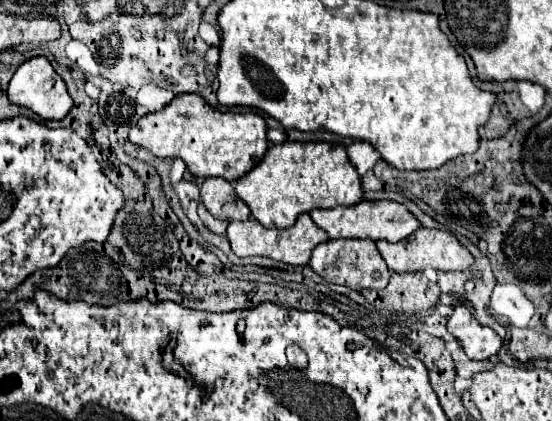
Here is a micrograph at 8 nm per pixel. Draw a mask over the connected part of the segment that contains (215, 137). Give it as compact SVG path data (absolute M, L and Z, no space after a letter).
M196 93L178 95L164 109L144 115L130 131L130 141L150 149L156 157L184 159L194 177L222 177L230 183L254 169L268 151L266 121L258 113L218 111Z

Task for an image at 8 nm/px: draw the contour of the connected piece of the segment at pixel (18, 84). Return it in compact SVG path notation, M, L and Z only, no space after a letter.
M44 55L32 57L32 59L24 61L24 63L16 69L16 73L14 73L12 81L10 81L10 87L8 87L8 97L10 97L12 103L16 103L16 105L22 105L22 107L32 109L32 111L38 113L42 119L64 119L64 117L70 113L72 105L74 105L70 93L66 91L66 83L64 83L62 77L54 71L52 63L50 63L48 57L44 57Z

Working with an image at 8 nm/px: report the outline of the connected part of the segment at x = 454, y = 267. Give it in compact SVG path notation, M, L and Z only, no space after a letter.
M420 227L408 239L402 239L398 243L378 241L376 245L378 245L380 255L384 257L388 269L394 271L394 273L406 273L406 271L414 273L414 271L424 271L426 267L432 267L436 271L462 271L462 269L468 269L474 263L472 253L452 233L440 231L440 229Z

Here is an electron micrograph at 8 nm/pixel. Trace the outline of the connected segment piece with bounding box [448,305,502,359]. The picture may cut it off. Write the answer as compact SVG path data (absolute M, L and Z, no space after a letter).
M456 305L454 315L448 319L448 331L462 343L466 355L472 359L488 359L502 347L500 335L480 325L464 305Z

